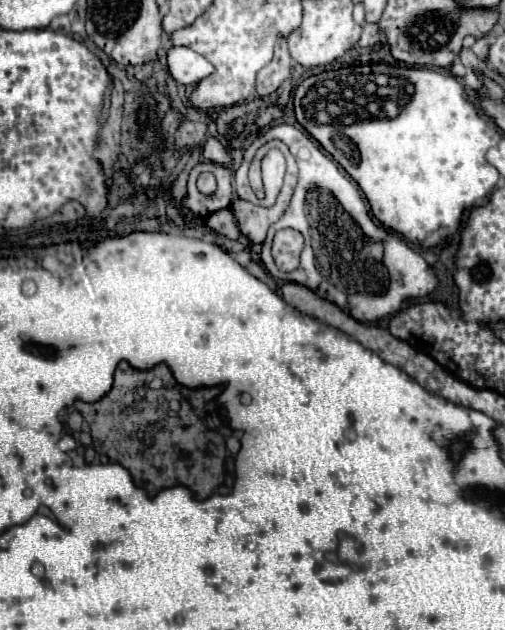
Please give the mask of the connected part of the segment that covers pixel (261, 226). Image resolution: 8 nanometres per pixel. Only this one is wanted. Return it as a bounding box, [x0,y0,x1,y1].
[230,197,290,245]

